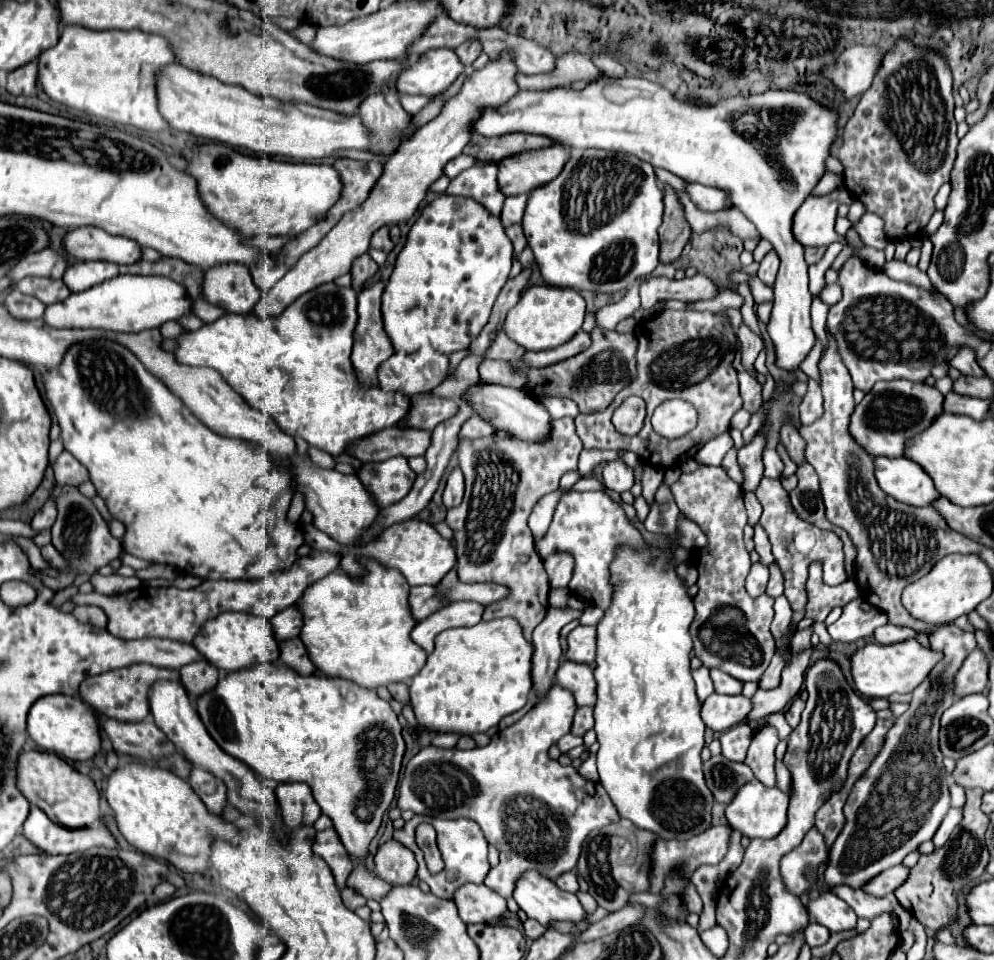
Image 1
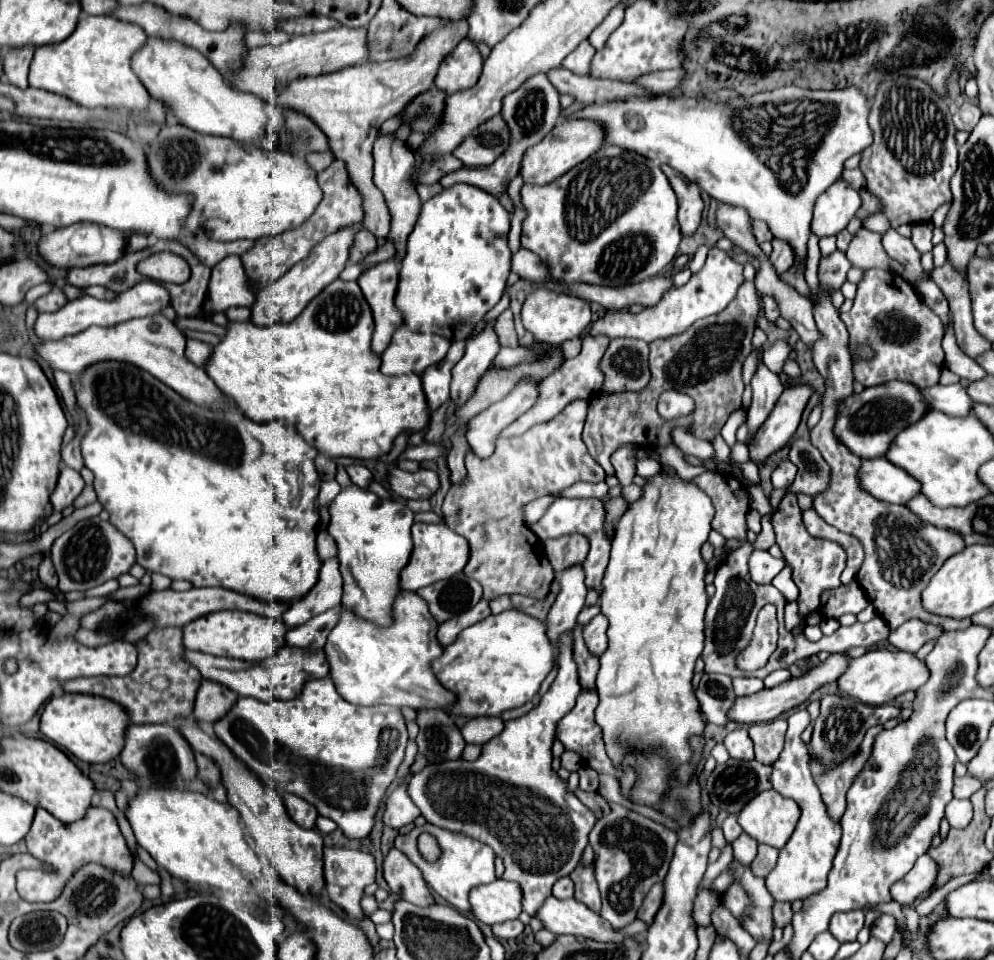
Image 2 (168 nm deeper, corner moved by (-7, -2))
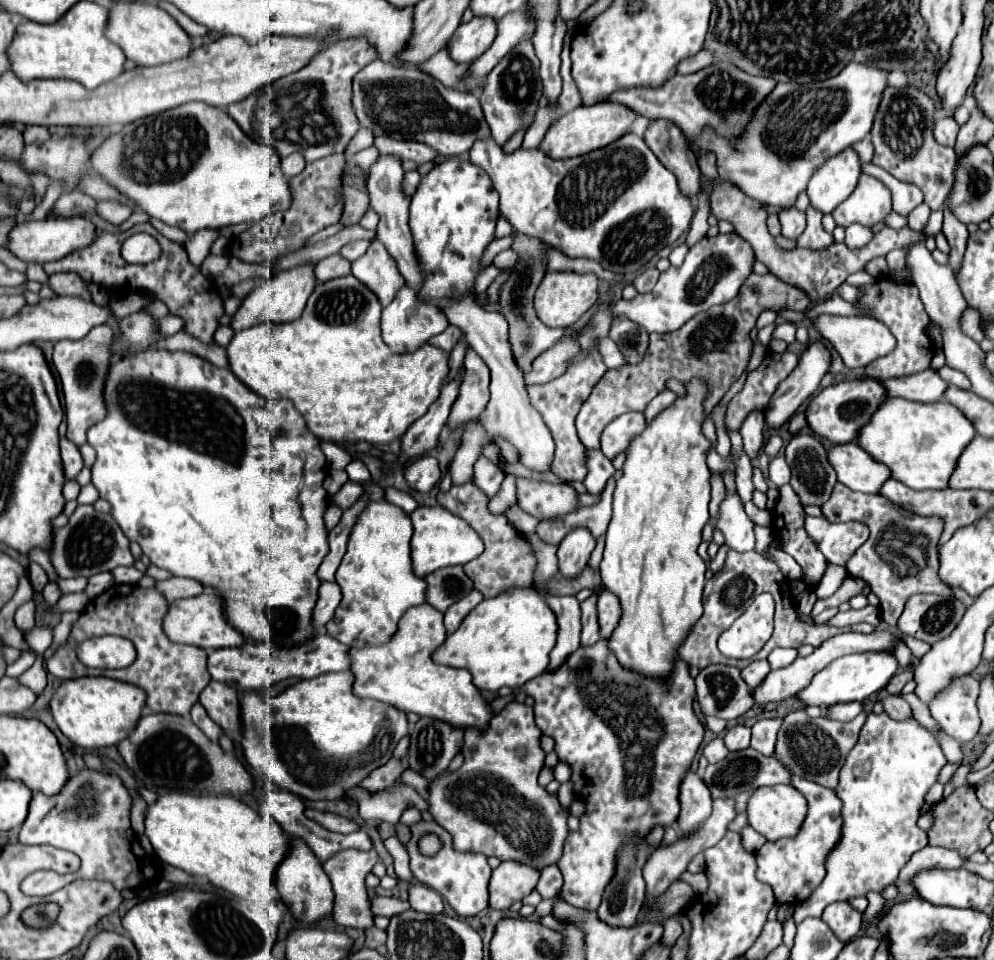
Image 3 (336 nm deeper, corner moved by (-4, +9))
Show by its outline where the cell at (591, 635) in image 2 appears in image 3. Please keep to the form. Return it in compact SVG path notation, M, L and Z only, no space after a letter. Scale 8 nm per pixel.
M601 591L599 599L597 599L597 619L599 619L601 639L609 639L611 631L615 629L615 625L619 621L619 615L621 615L619 599L609 591Z

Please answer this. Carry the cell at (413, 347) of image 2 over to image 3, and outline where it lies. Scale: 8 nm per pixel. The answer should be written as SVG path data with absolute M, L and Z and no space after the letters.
M407 285L395 295L391 305L387 305L383 309L383 315L381 315L383 341L389 345L389 349L393 353L411 353L411 351L419 349L431 337L443 333L447 325L449 325L449 321L447 321L445 313L437 305L425 305L425 303L417 301L415 289L407 287Z

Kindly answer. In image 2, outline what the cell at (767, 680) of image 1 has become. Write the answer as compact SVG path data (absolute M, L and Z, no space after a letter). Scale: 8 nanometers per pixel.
M786 494L782 498L776 512L772 514L772 526L774 526L774 534L776 534L776 544L780 546L786 564L792 568L792 580L800 590L800 596L798 596L800 616L806 616L806 614L818 610L820 596L824 590L840 586L840 574L844 570L846 552L840 546L830 544L828 540L820 540L820 538L814 538L808 534L808 530L802 524L802 512L798 508L794 494Z

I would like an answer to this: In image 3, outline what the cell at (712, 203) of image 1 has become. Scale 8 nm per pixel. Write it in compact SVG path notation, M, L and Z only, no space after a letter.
M819 315L817 319L813 319L813 327L815 331L829 341L837 353L841 355L843 363L849 369L859 369L865 367L867 363L875 361L875 359L885 356L893 351L895 347L895 339L891 335L891 331L877 319L871 317L835 317L835 315Z

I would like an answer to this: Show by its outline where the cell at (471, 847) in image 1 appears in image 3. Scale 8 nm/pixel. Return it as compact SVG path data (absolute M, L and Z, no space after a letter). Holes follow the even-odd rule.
M433 819L425 821L417 821L415 825L409 827L411 829L411 839L407 841L407 853L411 857L411 873L417 881L421 881L423 885L435 889L437 893L441 893L447 903L457 911L457 915L461 917L473 917L477 913L481 913L483 909L487 909L487 881L491 877L491 867L487 863L487 857L483 853L457 853L457 849L453 849L453 837L449 837L449 833L437 825ZM423 833L435 833L439 835L439 839L443 841L443 849L439 851L439 855L433 857L425 857L417 851L417 837L421 837Z

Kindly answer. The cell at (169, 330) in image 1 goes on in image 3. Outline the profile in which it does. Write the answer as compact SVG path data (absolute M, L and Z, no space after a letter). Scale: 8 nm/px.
M221 325L221 327L215 331L213 341L215 341L215 343L219 343L221 347L227 347L227 343L231 341L231 337L233 337L233 329L231 329L229 325Z

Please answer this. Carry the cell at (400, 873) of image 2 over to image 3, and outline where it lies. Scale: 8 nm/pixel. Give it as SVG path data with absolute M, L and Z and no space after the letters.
M421 883L409 885L409 903L415 911L425 911L431 915L443 913L443 897L437 891L433 891Z

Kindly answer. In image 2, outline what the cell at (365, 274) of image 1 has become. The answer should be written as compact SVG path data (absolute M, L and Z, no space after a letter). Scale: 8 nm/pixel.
M360 228L354 236L354 244L350 248L350 260L354 264L358 264L368 252L372 252L376 248L376 238L372 236L372 232L368 232L366 228Z

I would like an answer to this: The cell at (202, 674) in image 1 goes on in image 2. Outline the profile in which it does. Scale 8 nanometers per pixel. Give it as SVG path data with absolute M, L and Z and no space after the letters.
M202 680L198 696L196 696L196 708L194 708L194 718L198 724L214 724L214 720L220 720L232 704L236 704L238 694L228 690L222 684Z

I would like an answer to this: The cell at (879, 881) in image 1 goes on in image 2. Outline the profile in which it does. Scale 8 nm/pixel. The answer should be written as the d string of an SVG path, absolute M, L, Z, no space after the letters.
M928 854L920 856L916 866L908 872L908 876L892 886L892 898L898 904L912 904L916 896L928 892L936 884L938 870L938 862L934 862Z

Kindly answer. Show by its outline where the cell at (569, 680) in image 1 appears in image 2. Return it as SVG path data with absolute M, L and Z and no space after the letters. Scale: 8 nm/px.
M576 624L576 628L572 630L574 634L574 660L578 664L578 676L580 676L580 686L582 688L594 688L594 680L598 674L598 656L590 654L582 636L582 626Z

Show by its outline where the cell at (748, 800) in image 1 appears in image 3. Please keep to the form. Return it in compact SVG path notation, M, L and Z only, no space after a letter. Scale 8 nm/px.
M773 785L773 787L761 787L753 791L751 799L747 801L747 821L749 825L767 837L767 841L777 841L783 837L797 835L803 819L807 813L807 801L805 797L791 785Z

